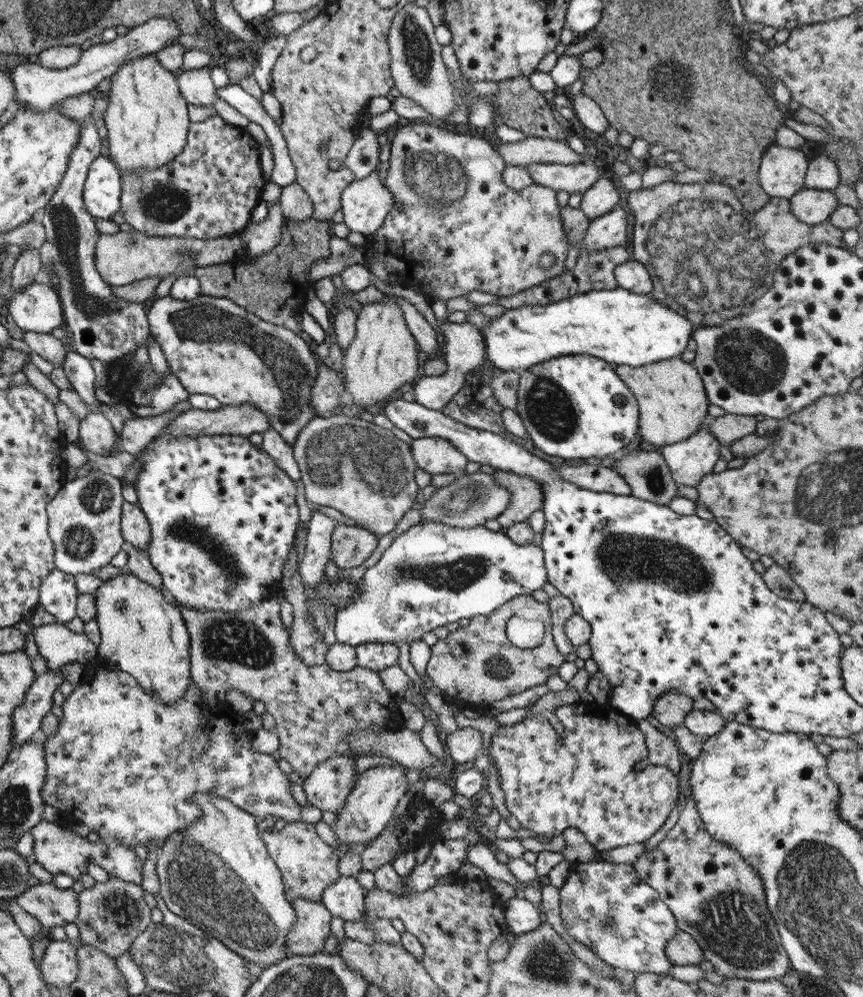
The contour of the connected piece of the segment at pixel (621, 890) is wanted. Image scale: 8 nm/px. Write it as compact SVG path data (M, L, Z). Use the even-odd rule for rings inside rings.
M598 860L583 864L576 862L569 868L568 878L559 889L559 904L561 918L568 935L579 944L590 949L600 960L612 968L630 970L635 975L643 972L666 975L673 962L668 958L664 949L668 941L678 932L677 922L659 894L645 884L635 872L632 864L614 864Z

